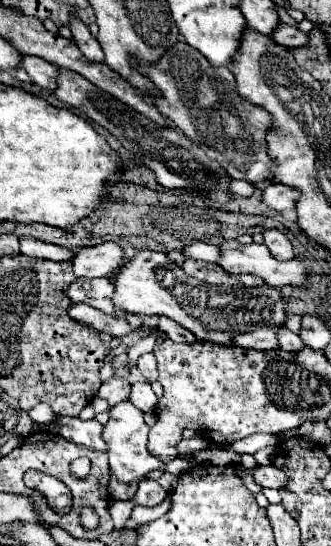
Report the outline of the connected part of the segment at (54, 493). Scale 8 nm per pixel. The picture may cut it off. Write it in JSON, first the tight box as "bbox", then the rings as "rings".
{"bbox":[29,471,69,513],"rings":[[[29,471],[29,487],[43,493],[49,501],[49,505],[57,505],[57,513],[67,513],[69,511],[69,489],[63,481],[45,475],[45,473],[37,473],[37,471]]]}

